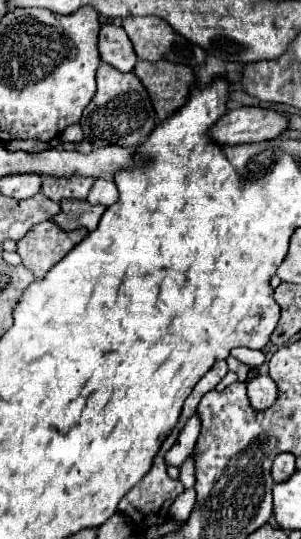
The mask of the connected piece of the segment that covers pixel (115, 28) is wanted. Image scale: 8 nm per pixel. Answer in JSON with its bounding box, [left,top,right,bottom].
[98,23,138,73]

